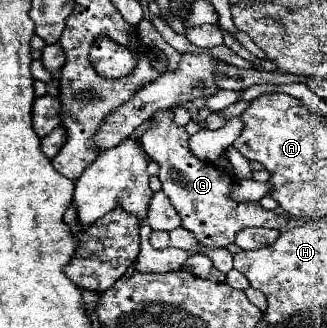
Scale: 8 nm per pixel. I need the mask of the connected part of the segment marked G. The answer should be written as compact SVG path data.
M167 108L151 116L151 128L141 136L141 144L149 158L161 166L159 180L163 184L163 192L169 196L173 208L181 216L181 226L195 236L199 246L225 248L235 242L237 232L249 226L265 226L275 230L287 226L287 216L265 210L259 202L233 200L231 188L235 180L221 174L215 164L205 164L203 160L195 158L187 146L187 138L187 130L173 122L173 108Z

